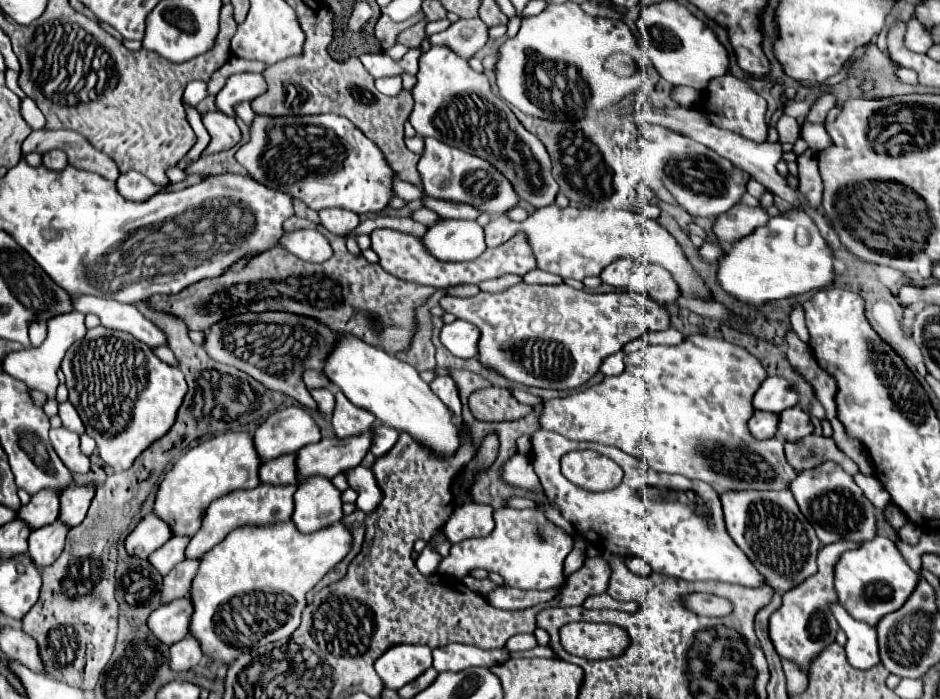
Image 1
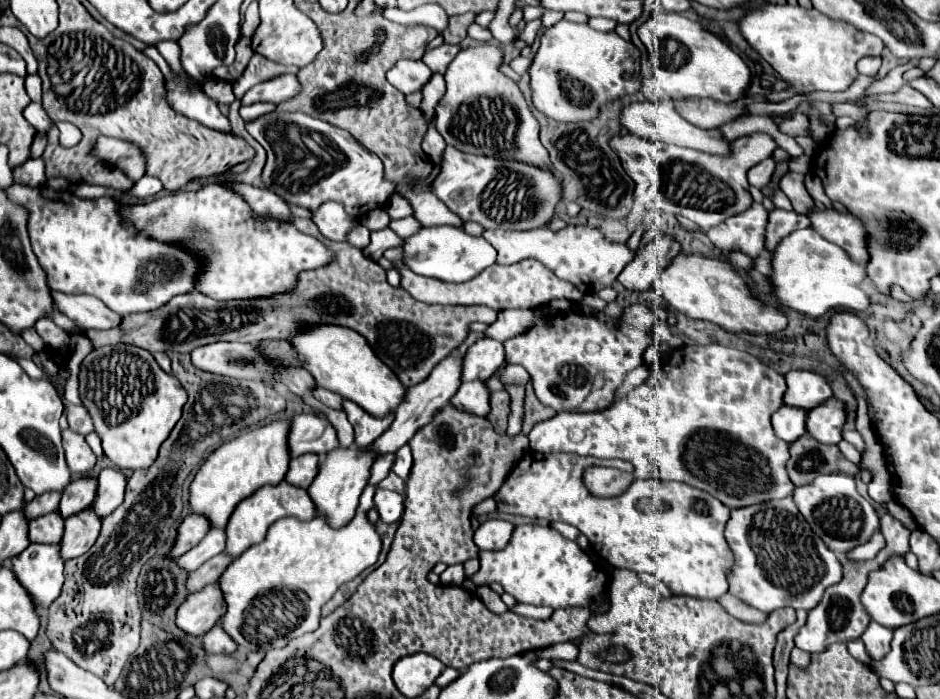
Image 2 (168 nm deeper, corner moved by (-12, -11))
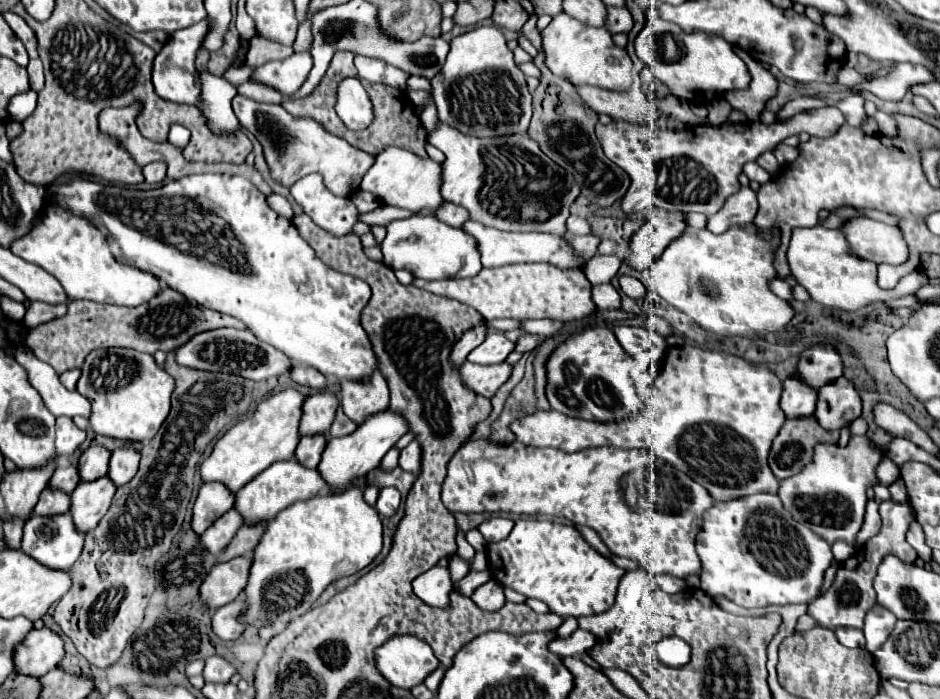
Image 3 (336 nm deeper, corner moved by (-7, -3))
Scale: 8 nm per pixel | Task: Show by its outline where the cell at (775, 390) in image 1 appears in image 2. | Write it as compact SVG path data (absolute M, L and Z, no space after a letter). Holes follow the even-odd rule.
M789 371L785 375L787 391L783 395L783 403L799 409L813 409L825 403L831 397L831 387L825 379L813 371Z

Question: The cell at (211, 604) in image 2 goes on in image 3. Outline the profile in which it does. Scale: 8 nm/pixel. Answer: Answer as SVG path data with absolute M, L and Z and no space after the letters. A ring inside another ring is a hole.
M238 557L226 563L218 563L200 585L200 599L212 609L234 601L242 593L242 587L246 587L250 559L252 557Z

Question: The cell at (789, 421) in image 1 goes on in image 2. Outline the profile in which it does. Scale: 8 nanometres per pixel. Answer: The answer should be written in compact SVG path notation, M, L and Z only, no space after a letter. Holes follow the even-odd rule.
M833 397L807 413L807 433L825 445L837 445L841 441L843 423L845 405Z

